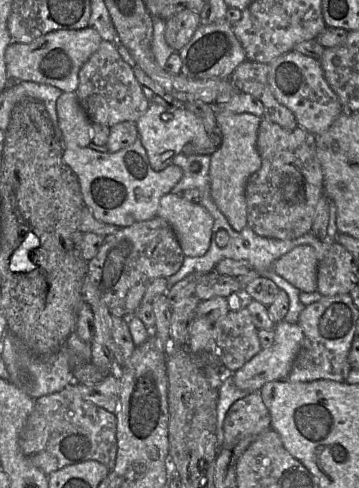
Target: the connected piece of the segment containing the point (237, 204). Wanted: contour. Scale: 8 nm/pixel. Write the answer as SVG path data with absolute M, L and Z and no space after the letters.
M216 110L216 121L222 133L222 143L211 156L211 194L230 225L241 232L247 226L246 184L249 177L258 171L262 164L257 150L258 131L262 118L249 113L235 114Z

